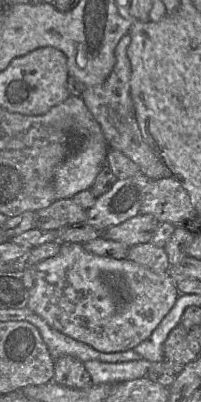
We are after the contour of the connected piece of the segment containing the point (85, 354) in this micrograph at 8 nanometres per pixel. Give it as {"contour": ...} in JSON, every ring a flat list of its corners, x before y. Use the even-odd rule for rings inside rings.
{"contour":[[30,314,25,321,38,329,51,357,55,361,62,356,72,356,81,362,98,360,109,363,134,361,143,358,132,349,114,353,100,352,85,343,51,328,43,318,36,314]]}

